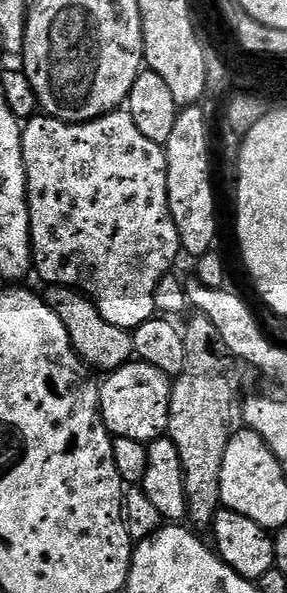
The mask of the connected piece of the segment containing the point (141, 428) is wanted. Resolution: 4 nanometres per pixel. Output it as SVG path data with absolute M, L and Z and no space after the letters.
M130 362L108 373L100 381L99 387L101 417L110 436L135 438L135 442L148 445L168 433L173 385L170 377L165 376L161 370L155 370L150 364Z

